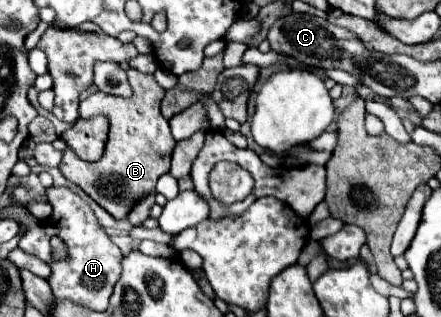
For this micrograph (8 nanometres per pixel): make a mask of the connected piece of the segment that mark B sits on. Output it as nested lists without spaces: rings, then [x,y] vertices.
[[[128,69],[128,79],[134,89],[134,95],[130,99],[98,91],[80,103],[82,117],[104,115],[110,121],[108,141],[102,159],[90,163],[80,159],[72,149],[64,149],[64,157],[60,163],[62,175],[68,181],[76,183],[116,219],[128,219],[130,211],[142,197],[156,193],[156,181],[160,175],[170,171],[170,155],[176,145],[170,133],[168,119],[160,115],[160,101],[164,97],[164,89],[156,83],[154,75]]]

